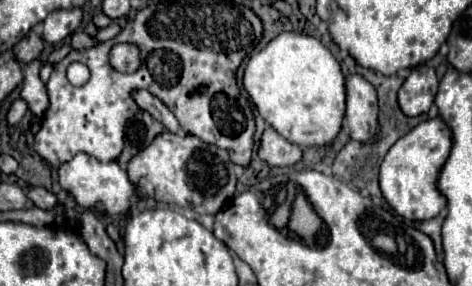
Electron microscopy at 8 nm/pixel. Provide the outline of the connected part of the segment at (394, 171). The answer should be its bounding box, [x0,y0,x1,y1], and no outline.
[380,118,452,222]

